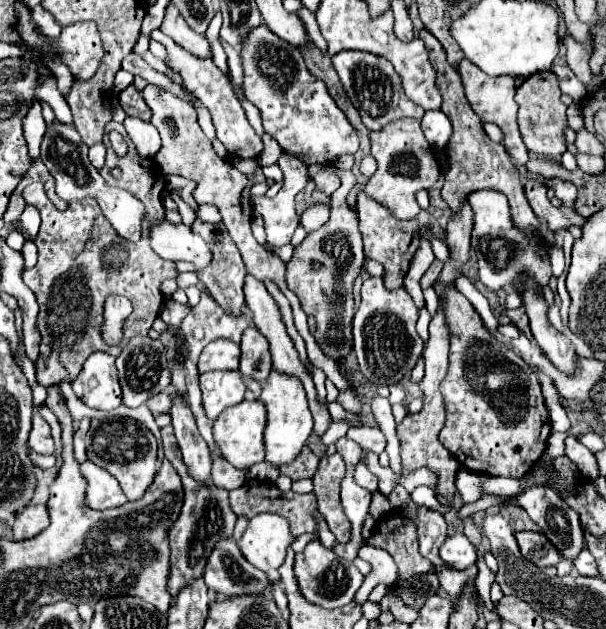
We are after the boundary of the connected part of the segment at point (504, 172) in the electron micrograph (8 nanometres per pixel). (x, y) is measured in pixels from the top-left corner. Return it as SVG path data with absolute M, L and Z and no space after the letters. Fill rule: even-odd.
M421 29L419 37L423 39L425 49L427 49L427 53L429 53L429 61L431 61L431 65L433 65L435 73L437 73L437 89L441 91L441 97L443 97L441 111L443 111L443 113L451 119L451 123L453 123L453 135L451 135L449 145L447 145L449 169L447 169L447 173L445 173L445 183L443 183L443 189L441 189L443 199L447 201L447 205L451 207L451 211L459 211L465 193L469 195L471 191L487 189L487 187L497 189L497 191L501 191L501 193L507 195L509 205L511 205L513 223L515 223L519 229L537 231L541 237L547 235L549 231L541 231L541 223L539 223L539 219L535 217L533 209L529 207L529 203L527 203L527 199L525 199L523 183L521 183L521 177L519 177L519 169L511 163L511 157L509 157L509 153L505 151L505 147L493 143L493 141L487 137L487 133L483 131L481 119L473 113L469 101L465 99L459 73L457 73L457 71L447 63L447 59L445 59L445 49L441 47L441 43L439 43L427 29Z

